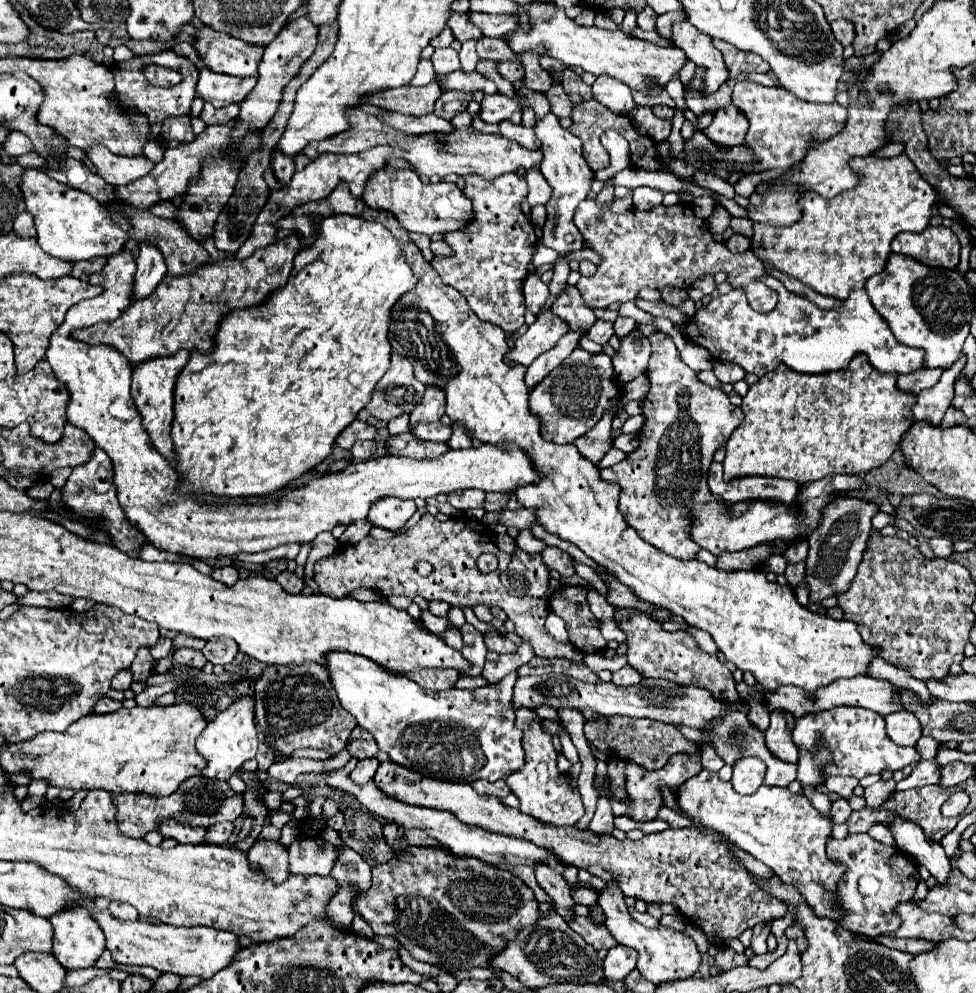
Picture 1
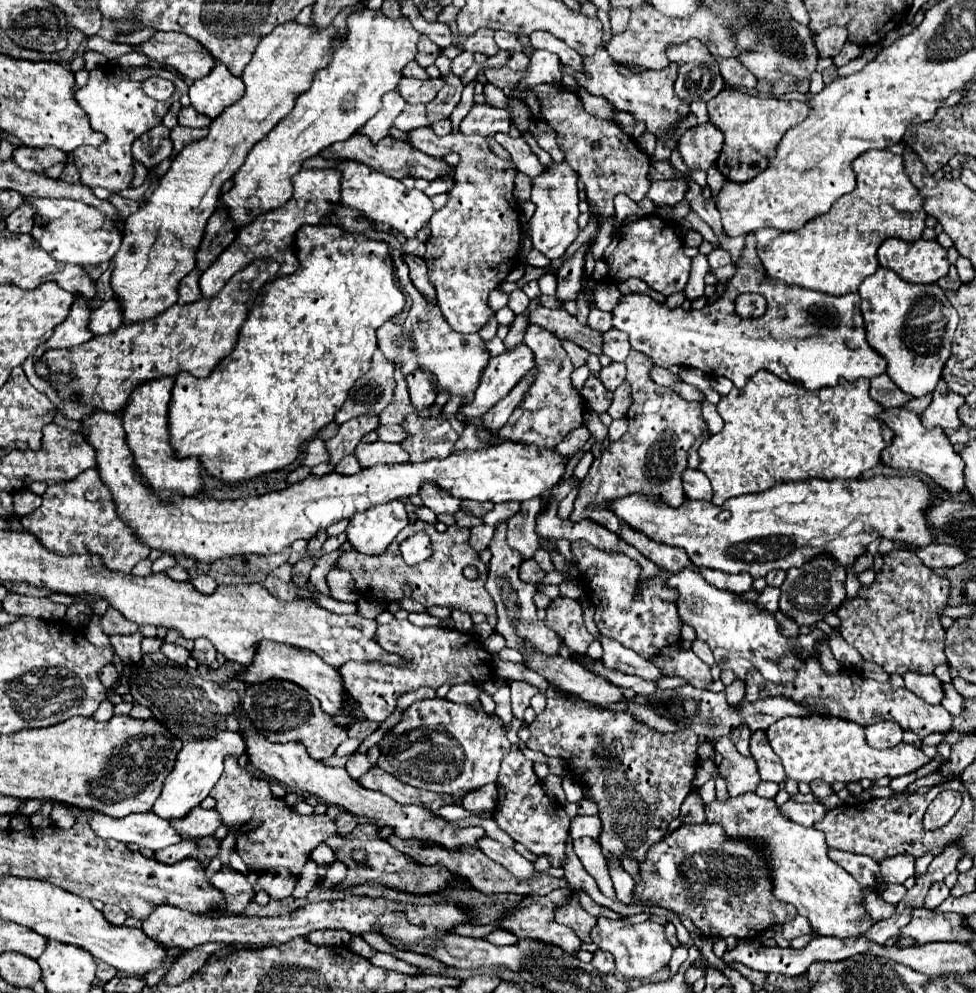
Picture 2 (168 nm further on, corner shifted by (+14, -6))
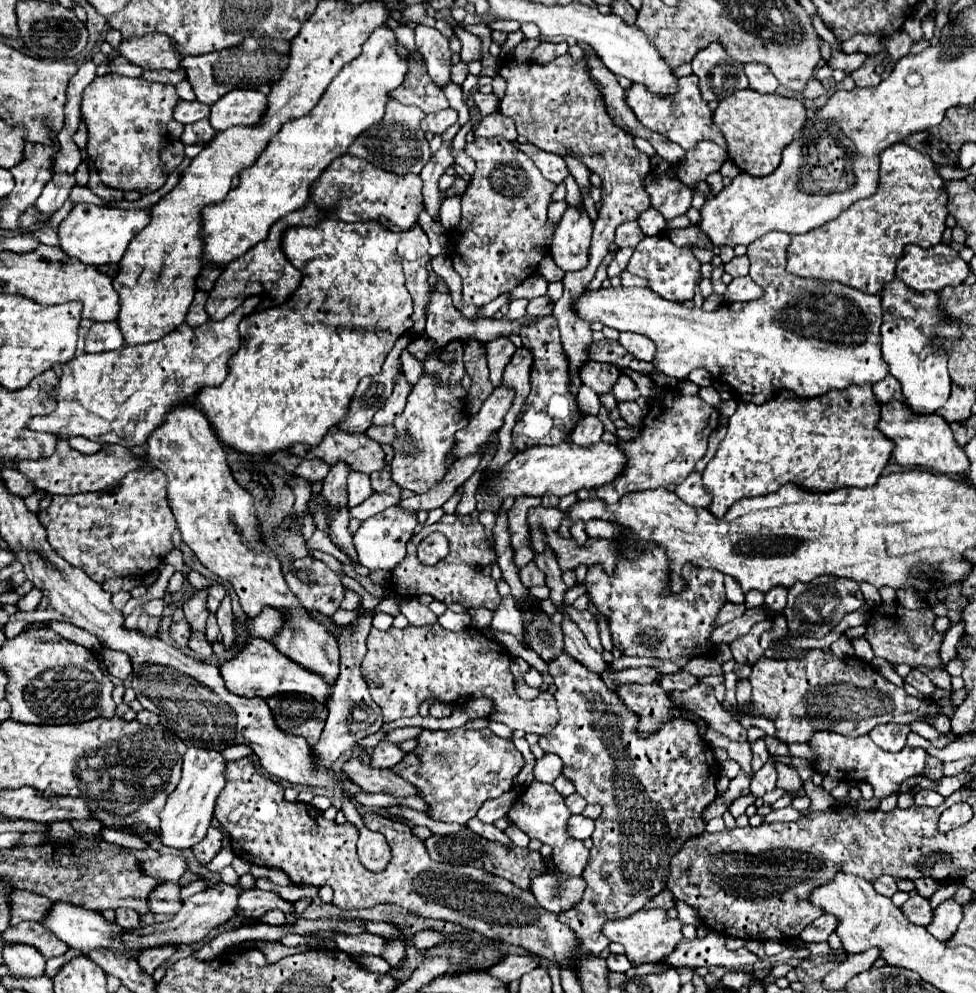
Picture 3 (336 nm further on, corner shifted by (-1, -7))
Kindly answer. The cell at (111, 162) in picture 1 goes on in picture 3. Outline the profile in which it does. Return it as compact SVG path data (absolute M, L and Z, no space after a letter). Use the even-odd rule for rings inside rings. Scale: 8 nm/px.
M108 73L102 77L96 77L82 93L82 117L88 127L88 157L94 161L100 179L104 185L122 189L122 191L142 191L142 193L152 193L160 189L166 183L166 169L162 167L158 159L158 151L168 143L168 131L166 125L172 121L172 111L180 103L180 97L176 93L174 85L164 85L164 83L152 83L116 73Z

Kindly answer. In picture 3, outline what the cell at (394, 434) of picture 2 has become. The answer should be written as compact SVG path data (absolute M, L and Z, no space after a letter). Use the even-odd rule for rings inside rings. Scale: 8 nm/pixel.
M372 425L368 431L366 431L366 435L370 437L370 439L374 439L374 441L378 441L378 443L394 443L394 439L396 439L396 429L392 427L392 425Z

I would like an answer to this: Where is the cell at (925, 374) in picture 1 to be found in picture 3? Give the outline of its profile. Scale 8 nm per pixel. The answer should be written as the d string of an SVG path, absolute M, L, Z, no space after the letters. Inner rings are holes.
M892 375L884 377L882 381L878 381L872 389L874 389L876 399L880 399L882 403L892 401L892 399L896 399L896 401L904 401L904 395L902 395L900 383L898 383L898 381L896 381L896 377L892 377Z

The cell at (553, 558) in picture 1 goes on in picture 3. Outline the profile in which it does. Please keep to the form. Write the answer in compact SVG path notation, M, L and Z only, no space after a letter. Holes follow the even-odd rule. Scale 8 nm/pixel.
M530 561L526 567L520 569L520 581L524 587L534 587L534 585L544 585L546 583L546 575Z

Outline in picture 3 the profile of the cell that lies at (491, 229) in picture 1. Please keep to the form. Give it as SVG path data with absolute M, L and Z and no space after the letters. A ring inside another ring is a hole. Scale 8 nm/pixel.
M478 137L472 143L466 143L464 153L476 161L476 173L472 175L472 181L462 195L462 221L452 231L448 257L452 259L454 271L462 277L462 303L482 307L498 295L512 291L526 277L536 273L538 263L548 253L552 241L554 225L548 225L546 209L556 185L546 181L532 159L506 139Z

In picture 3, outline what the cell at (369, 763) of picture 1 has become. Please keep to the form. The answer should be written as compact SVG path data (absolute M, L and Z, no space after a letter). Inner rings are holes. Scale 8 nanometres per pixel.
M380 741L374 747L372 755L370 755L370 767L374 767L374 769L392 769L402 757L404 757L404 753L400 751L398 745Z

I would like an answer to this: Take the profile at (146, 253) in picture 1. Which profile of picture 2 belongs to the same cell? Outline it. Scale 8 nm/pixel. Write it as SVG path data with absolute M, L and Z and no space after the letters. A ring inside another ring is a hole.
M111 298L109 302L105 302L99 310L91 314L87 328L93 336L103 336L117 330L119 326L121 326L121 310L117 306L117 300Z

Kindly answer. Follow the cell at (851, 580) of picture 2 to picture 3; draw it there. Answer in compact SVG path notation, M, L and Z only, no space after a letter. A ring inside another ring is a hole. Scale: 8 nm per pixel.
M842 634L840 638L830 646L830 649L832 653L837 657L840 657L840 659L854 656L852 643L844 634Z

